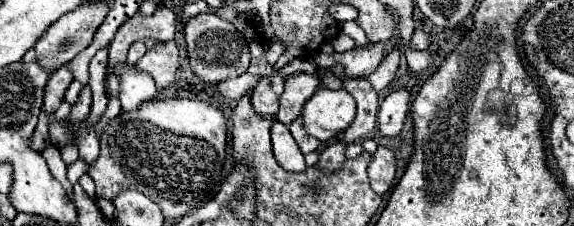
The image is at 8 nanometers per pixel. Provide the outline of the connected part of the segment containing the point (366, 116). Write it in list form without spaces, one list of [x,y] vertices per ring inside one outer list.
[[[347,79],[347,83],[343,85],[357,101],[355,121],[345,131],[345,141],[353,143],[357,139],[367,137],[376,126],[379,93],[373,89],[373,85],[367,79]]]

